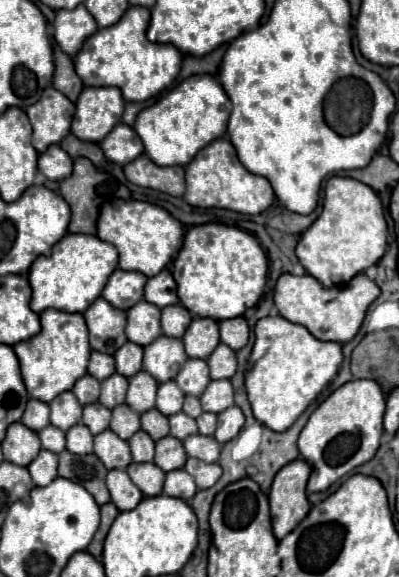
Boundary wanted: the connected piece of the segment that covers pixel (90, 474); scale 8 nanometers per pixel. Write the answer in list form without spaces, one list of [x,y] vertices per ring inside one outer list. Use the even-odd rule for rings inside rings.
[[[67,449],[59,453],[59,475],[83,485],[97,501],[97,505],[109,503],[109,491],[105,485],[107,467],[97,455],[75,455]]]

